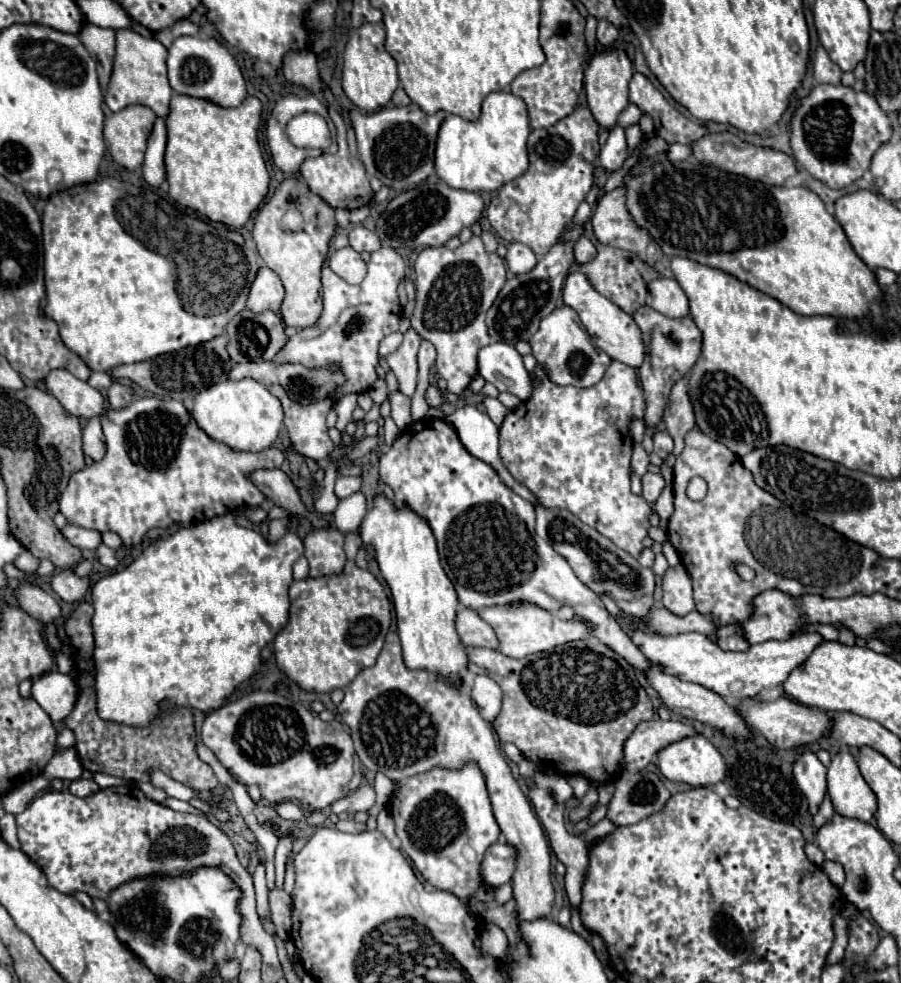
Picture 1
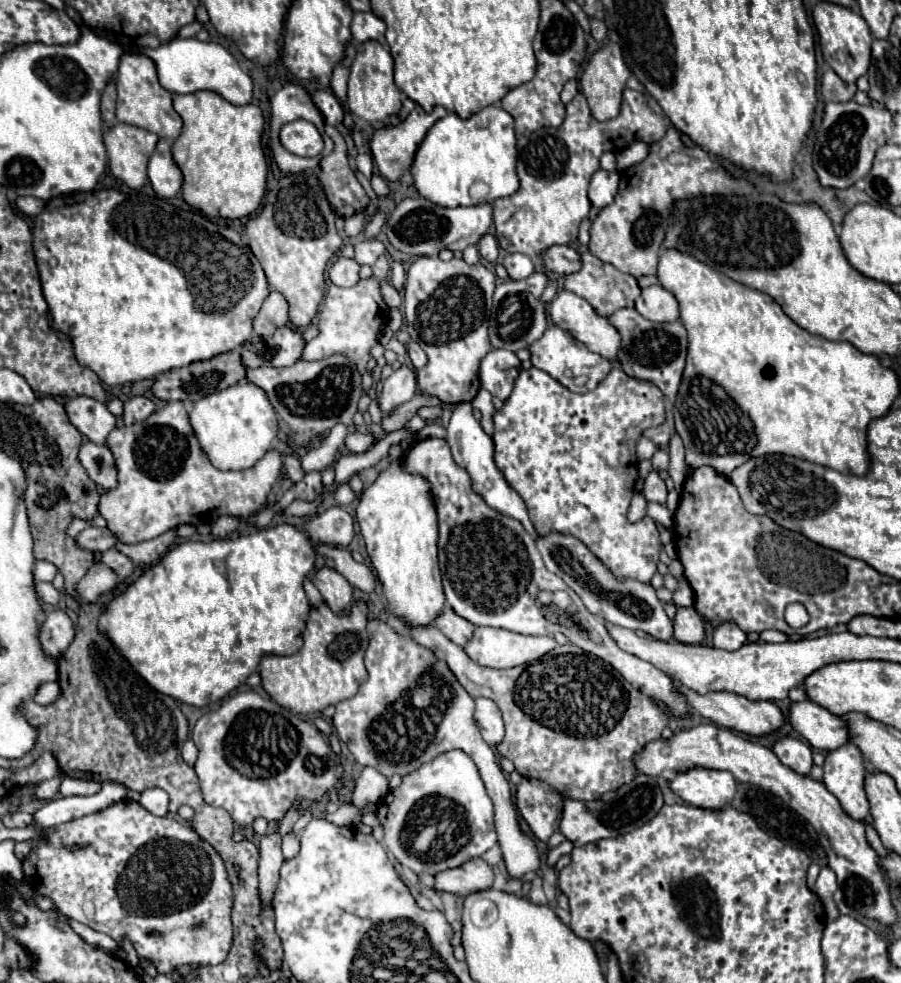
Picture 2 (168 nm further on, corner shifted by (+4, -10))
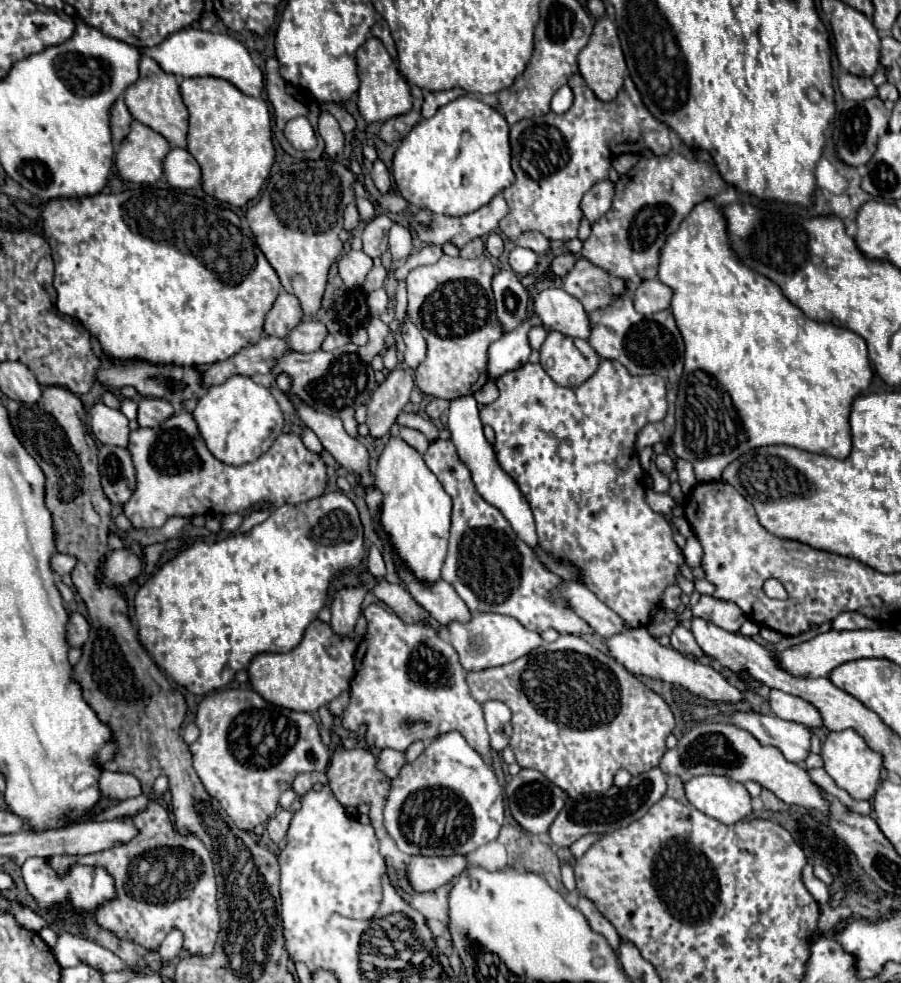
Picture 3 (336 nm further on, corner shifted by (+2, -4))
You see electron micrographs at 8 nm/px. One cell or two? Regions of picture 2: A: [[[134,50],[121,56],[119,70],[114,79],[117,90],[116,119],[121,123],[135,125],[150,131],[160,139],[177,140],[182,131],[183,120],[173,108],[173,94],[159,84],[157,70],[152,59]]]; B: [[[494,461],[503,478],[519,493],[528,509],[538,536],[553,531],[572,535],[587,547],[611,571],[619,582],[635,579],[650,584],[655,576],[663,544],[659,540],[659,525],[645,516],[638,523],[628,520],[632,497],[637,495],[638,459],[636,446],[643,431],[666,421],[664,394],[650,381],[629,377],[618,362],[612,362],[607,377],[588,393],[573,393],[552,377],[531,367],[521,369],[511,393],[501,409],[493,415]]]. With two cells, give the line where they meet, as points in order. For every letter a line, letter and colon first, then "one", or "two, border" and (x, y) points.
A: one
B: one

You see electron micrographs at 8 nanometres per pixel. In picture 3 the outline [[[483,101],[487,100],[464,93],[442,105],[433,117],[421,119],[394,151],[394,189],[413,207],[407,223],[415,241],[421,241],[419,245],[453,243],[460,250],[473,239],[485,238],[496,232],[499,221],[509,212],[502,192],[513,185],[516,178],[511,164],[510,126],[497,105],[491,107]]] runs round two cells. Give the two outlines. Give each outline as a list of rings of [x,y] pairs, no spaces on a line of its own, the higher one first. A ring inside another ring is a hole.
[[[464,93],[442,105],[433,117],[421,119],[396,147],[392,165],[394,189],[410,206],[446,216],[465,216],[513,185],[516,175],[511,164],[510,126],[497,105],[491,107],[483,101],[487,100]]]
[[[502,194],[493,197],[492,201],[489,201],[487,205],[482,205],[480,209],[467,213],[465,216],[446,216],[438,213],[433,213],[430,209],[413,207],[412,211],[407,217],[407,223],[409,224],[410,233],[414,237],[415,241],[419,245],[445,245],[446,243],[453,243],[455,247],[465,247],[467,243],[470,243],[476,238],[485,238],[492,232],[498,230],[499,221],[507,215],[509,208],[505,198]]]

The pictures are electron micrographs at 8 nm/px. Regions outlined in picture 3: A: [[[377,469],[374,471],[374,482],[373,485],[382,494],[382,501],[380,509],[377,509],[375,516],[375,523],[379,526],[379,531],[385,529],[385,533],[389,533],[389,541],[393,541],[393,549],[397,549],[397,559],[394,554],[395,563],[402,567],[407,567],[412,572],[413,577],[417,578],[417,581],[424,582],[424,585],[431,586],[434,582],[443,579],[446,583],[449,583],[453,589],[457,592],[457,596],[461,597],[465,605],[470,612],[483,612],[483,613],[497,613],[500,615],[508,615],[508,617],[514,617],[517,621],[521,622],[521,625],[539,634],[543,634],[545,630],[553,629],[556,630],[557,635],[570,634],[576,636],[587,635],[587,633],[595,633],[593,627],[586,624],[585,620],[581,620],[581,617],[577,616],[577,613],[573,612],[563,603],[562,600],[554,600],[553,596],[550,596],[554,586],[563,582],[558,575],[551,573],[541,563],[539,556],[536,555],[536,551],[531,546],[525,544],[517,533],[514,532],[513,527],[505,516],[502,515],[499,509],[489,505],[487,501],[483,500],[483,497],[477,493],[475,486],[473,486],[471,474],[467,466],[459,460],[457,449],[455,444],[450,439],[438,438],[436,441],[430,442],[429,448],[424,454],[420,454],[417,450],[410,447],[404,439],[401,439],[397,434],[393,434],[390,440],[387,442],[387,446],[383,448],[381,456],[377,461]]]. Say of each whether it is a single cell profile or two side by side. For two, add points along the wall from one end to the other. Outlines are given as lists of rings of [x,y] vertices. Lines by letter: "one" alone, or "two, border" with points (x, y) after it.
A: two, border (422, 454), (422, 460), (440, 482), (451, 500), (449, 536), (440, 569), (440, 578)

